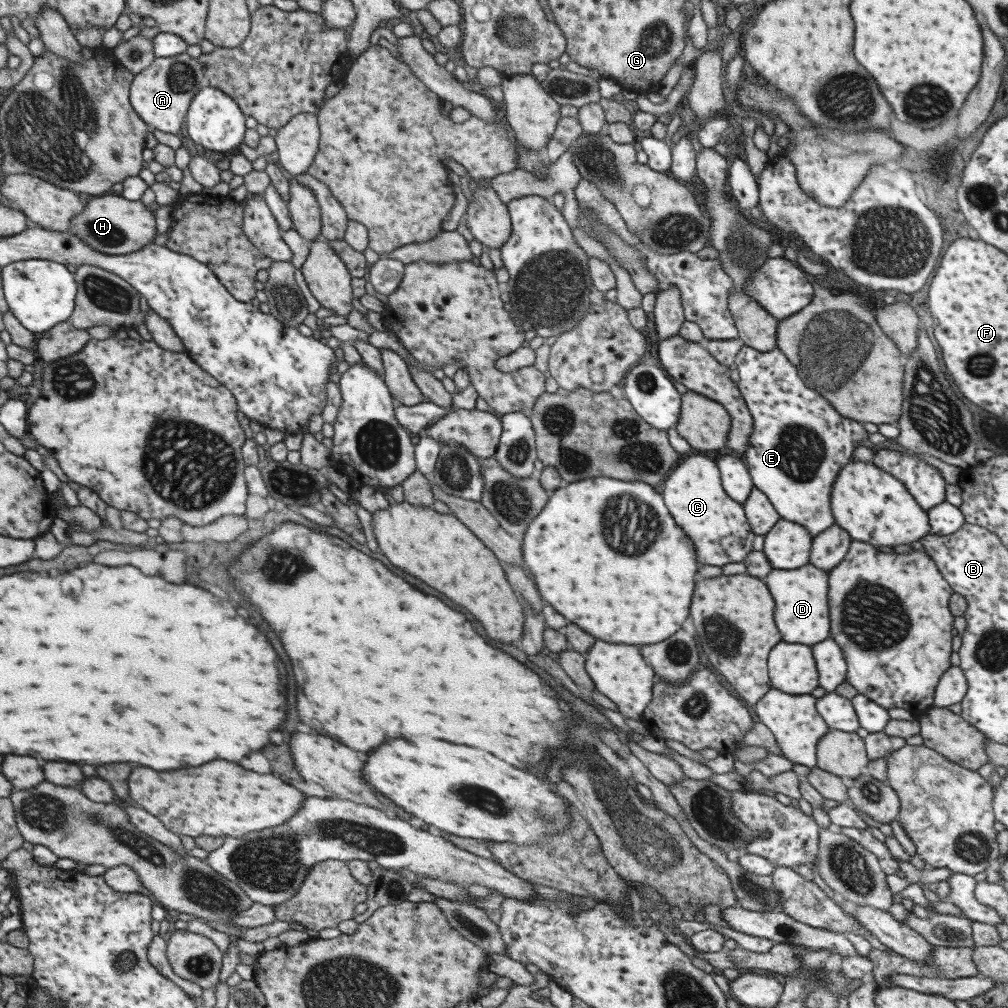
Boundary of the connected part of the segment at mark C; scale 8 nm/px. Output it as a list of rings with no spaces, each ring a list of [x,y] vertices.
[[[689,456],[679,462],[663,482],[663,502],[675,524],[693,542],[697,562],[711,566],[741,563],[752,550],[753,532],[744,516],[742,503],[729,498],[719,480],[717,465],[705,456]]]

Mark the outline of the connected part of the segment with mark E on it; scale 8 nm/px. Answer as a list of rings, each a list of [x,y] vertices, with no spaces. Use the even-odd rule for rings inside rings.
[[[743,345],[734,356],[734,363],[739,377],[736,387],[752,420],[752,431],[742,452],[752,485],[767,497],[780,519],[799,524],[815,537],[833,525],[829,507],[832,484],[837,473],[853,459],[853,450],[868,438],[868,433],[860,422],[841,416],[825,397],[810,389],[779,349],[757,352]]]

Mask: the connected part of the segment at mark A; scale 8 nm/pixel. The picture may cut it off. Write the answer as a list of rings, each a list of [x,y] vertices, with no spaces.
[[[186,53],[177,54],[169,57],[157,57],[147,68],[141,70],[134,75],[128,90],[128,102],[133,108],[137,116],[149,126],[149,128],[160,130],[161,132],[169,132],[174,135],[179,135],[179,128],[184,124],[185,114],[193,96],[202,88],[208,86],[206,77],[203,76],[203,70],[199,66],[197,59],[190,58]]]

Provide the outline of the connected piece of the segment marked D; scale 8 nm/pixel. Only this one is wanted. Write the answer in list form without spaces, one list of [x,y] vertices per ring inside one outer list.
[[[812,564],[794,569],[771,569],[762,582],[769,588],[775,610],[773,620],[781,634],[783,642],[791,644],[804,644],[811,647],[830,636],[829,632],[829,607],[827,604],[827,574],[815,568]]]

